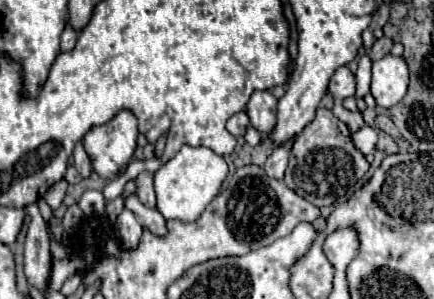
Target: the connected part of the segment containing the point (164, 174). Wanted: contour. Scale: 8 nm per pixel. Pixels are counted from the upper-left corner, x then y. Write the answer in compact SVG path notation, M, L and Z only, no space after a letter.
M183 146L175 158L171 158L167 164L163 164L155 176L155 192L157 192L157 210L167 220L183 220L193 222L197 220L207 204L217 196L223 180L227 178L227 162L215 154L209 148L195 148L195 146Z

